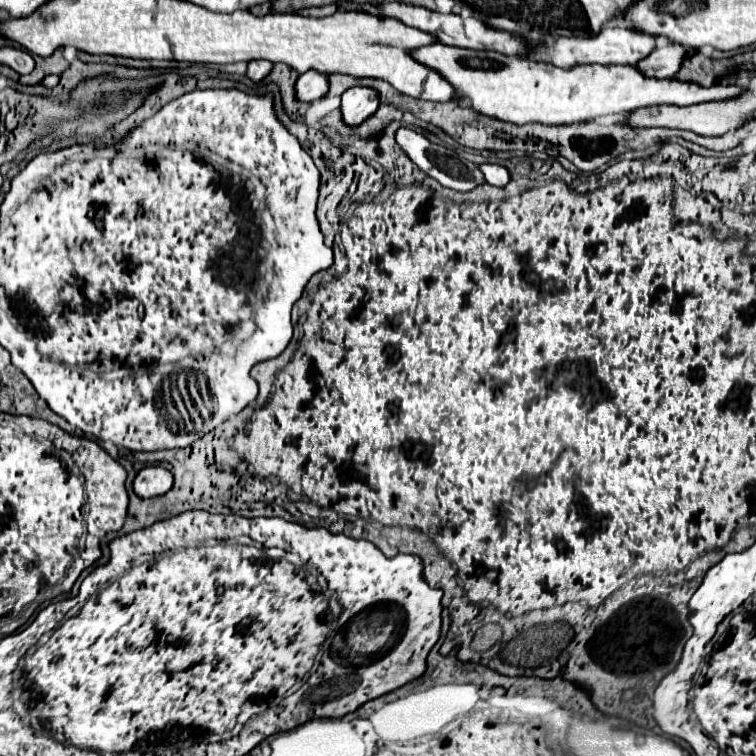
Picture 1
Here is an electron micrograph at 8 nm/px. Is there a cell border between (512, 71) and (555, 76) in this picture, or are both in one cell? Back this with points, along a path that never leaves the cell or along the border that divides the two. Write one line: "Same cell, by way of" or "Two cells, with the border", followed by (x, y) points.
Same cell, by way of (545, 80)

